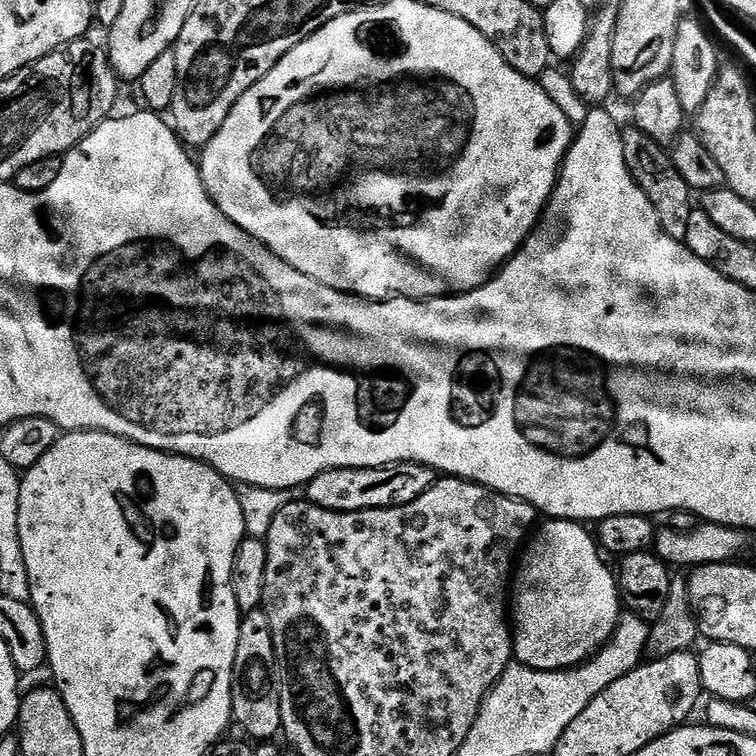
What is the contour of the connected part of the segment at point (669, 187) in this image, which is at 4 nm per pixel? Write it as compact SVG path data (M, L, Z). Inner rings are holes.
M628 126L622 131L622 155L626 158L626 166L634 182L642 190L642 194L650 198L650 206L654 206L654 214L658 214L662 230L670 238L683 242L686 238L686 222L694 210L694 193L688 187L686 178L678 174L669 149L654 142L650 134L642 134L642 130Z

